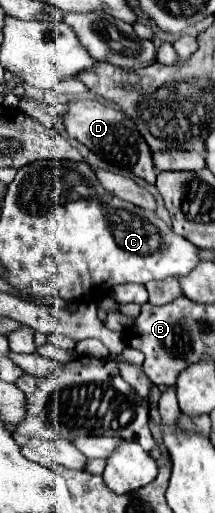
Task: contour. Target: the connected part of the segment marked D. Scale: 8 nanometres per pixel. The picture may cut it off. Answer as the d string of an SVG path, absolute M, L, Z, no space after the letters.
M70 100L66 104L66 108L68 110L64 114L64 126L66 126L68 136L82 142L88 150L98 154L108 164L130 170L134 176L144 178L150 184L156 182L158 174L152 164L150 148L148 148L148 144L144 144L144 138L138 134L134 122L130 118L126 118L126 114L122 110L100 104L98 100Z

